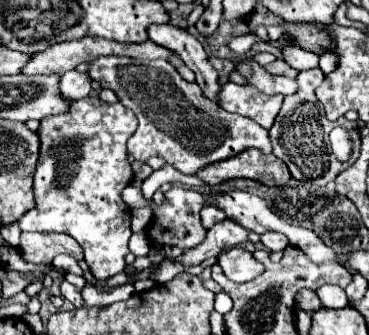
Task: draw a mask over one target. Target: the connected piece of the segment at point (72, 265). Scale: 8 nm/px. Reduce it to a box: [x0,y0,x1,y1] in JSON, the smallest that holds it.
[53,255,83,275]

